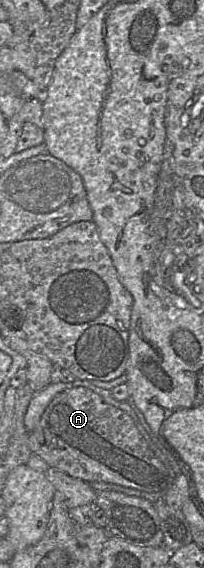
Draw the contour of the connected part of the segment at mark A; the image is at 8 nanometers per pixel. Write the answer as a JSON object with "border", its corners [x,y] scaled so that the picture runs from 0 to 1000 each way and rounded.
{"border":[[[431,683],[324,685],[245,706],[172,754],[142,761],[137,785],[157,798],[216,810],[240,822],[431,852],[544,850],[706,868],[789,870],[789,875],[809,875],[858,842],[892,831],[887,817],[838,790],[765,775],[701,731],[637,701],[623,706],[681,741],[672,736],[642,736],[593,720],[520,710]]]}

